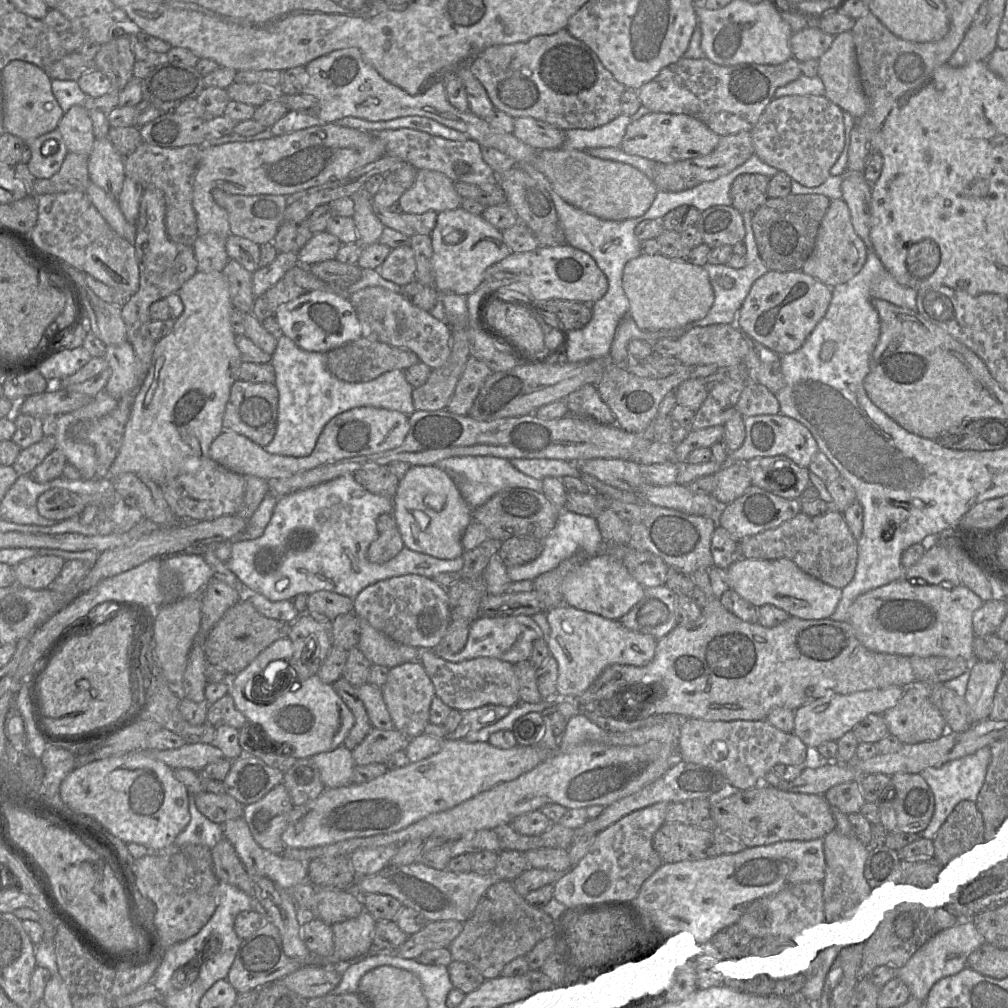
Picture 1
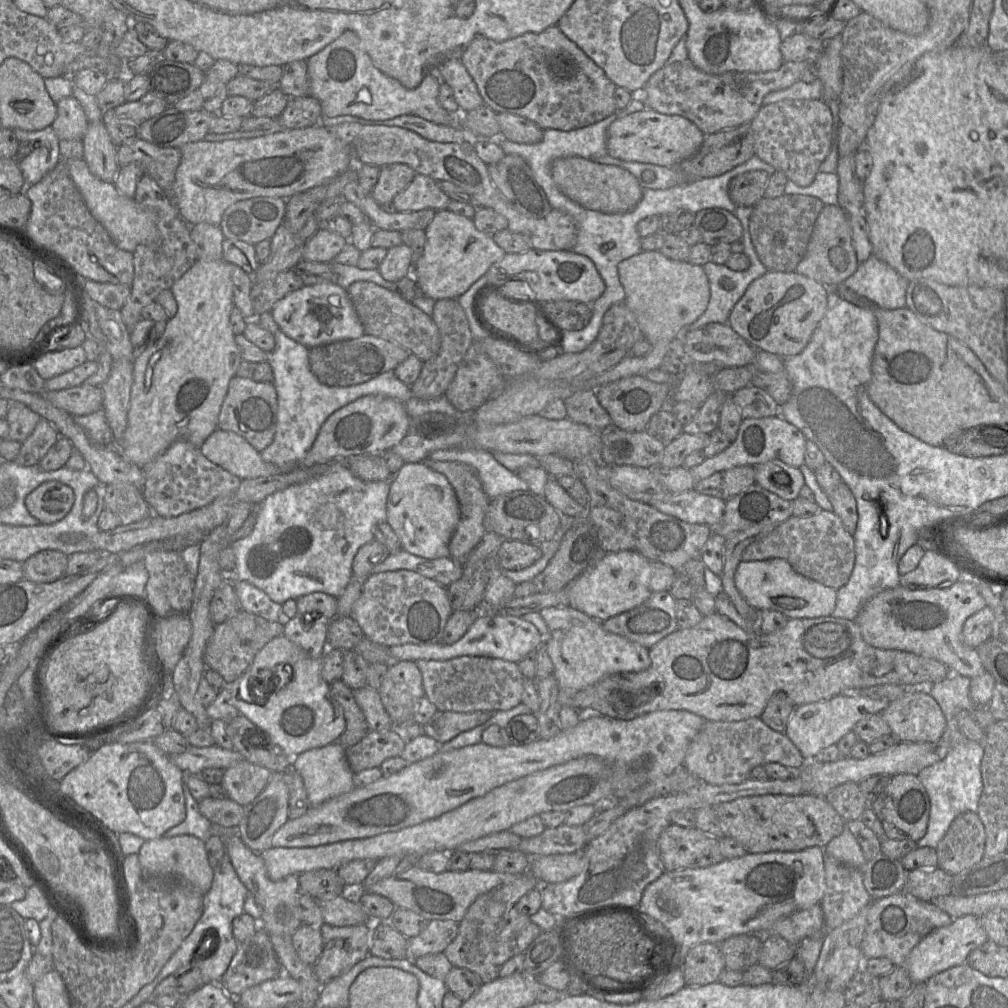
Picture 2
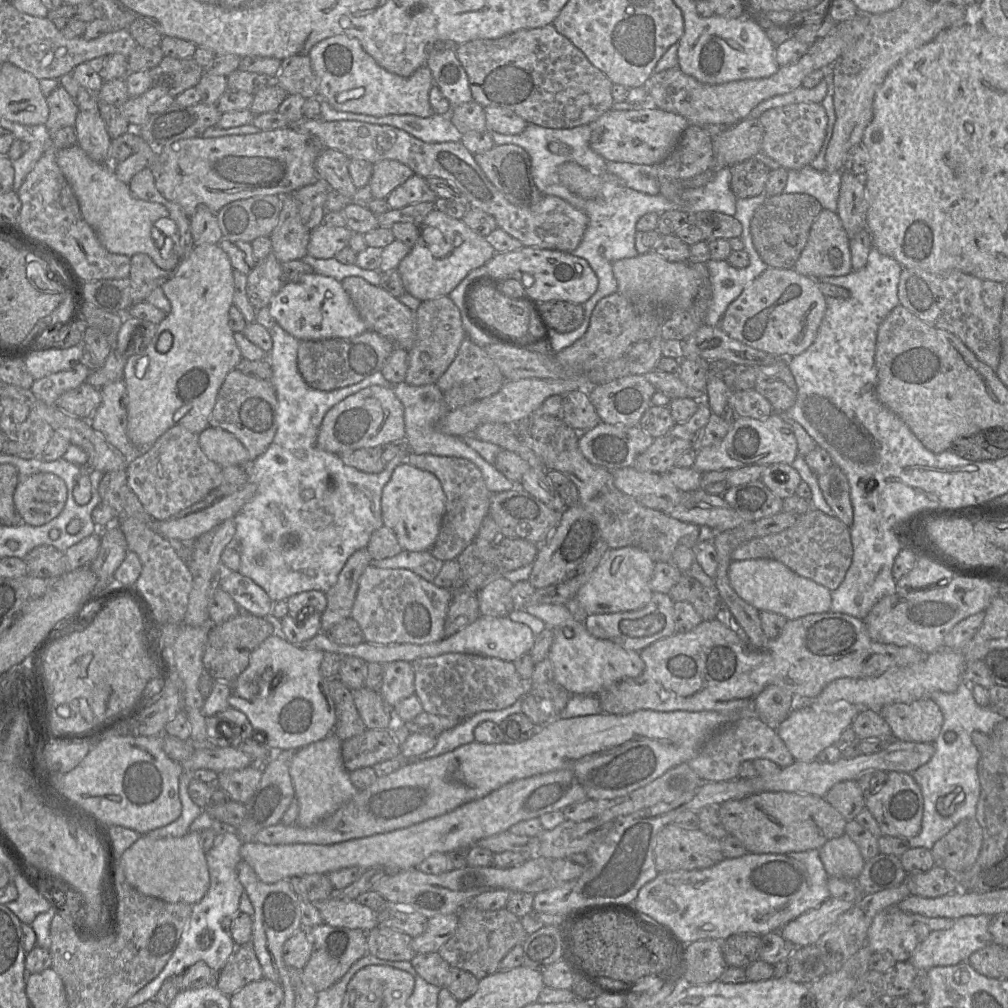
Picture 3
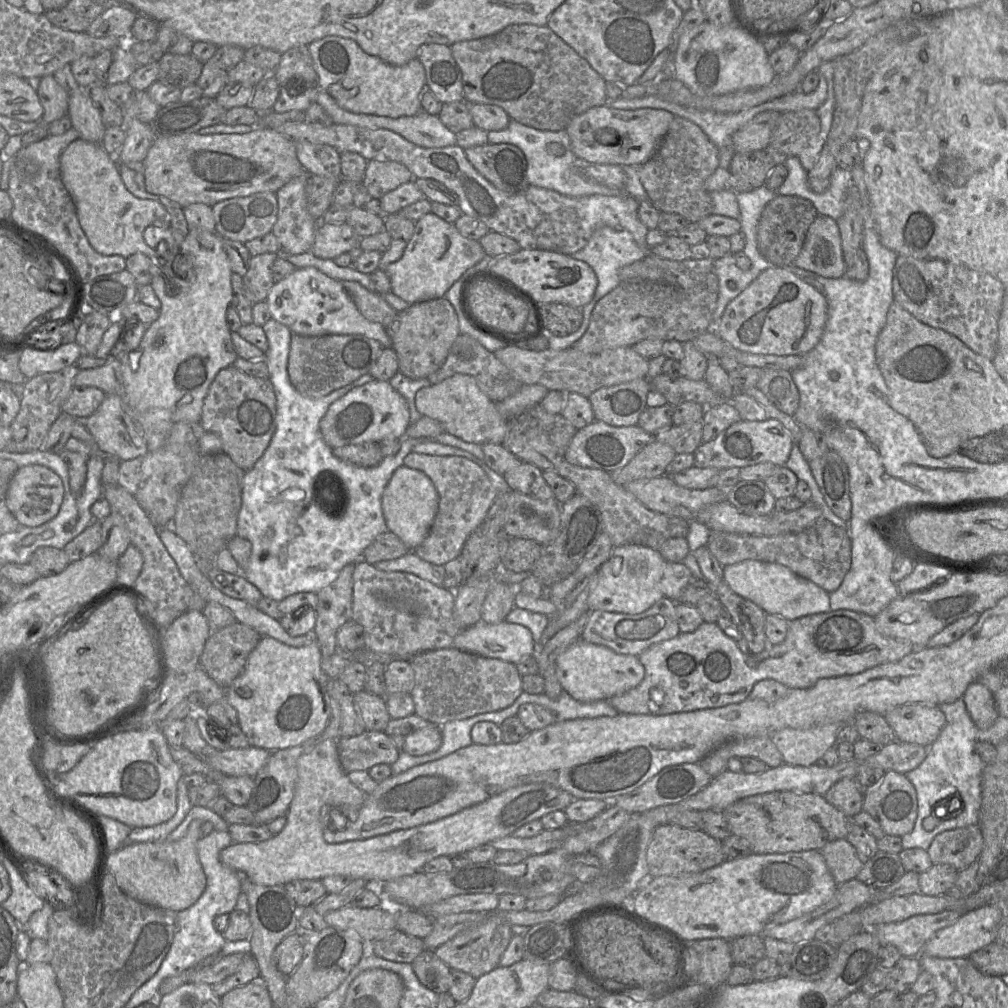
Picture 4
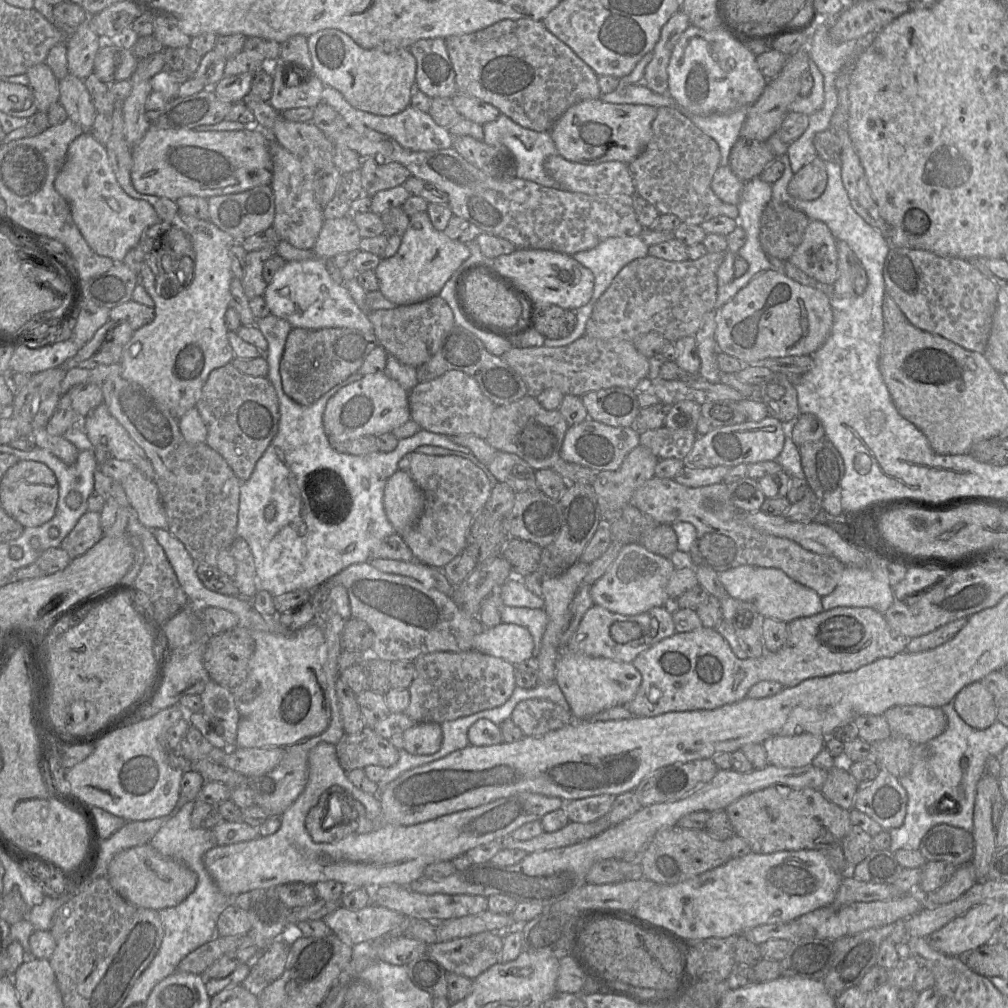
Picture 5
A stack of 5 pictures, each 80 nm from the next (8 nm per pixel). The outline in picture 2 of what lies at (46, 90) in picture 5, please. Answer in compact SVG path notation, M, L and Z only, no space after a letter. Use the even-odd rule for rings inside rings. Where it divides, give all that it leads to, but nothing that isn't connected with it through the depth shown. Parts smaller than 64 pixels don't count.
M73 96L61 99L57 106L57 115L52 128L60 140L82 140L89 121L87 116Z

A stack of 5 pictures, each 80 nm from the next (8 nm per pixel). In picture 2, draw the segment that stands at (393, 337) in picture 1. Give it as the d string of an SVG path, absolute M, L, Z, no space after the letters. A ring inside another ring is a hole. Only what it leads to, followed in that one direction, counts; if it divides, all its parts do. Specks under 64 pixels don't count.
M356 281L347 288L356 313L364 328L363 335L374 335L398 344L423 362L433 358L440 350L441 337L437 325L424 311L399 295L374 282Z

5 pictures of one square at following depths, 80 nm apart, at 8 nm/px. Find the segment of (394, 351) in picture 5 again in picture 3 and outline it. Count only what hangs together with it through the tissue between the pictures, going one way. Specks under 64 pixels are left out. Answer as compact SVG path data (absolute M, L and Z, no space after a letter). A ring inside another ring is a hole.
M448 297L423 301L416 314L416 340L408 351L408 370L405 382L411 386L435 384L454 361L466 338L459 308Z

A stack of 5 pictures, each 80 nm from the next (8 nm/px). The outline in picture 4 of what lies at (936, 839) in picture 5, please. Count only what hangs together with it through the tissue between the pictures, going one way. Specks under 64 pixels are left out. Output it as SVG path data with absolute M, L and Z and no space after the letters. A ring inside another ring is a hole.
M977 824L939 833L927 852L933 864L947 864L960 871L976 860L982 848L982 831Z

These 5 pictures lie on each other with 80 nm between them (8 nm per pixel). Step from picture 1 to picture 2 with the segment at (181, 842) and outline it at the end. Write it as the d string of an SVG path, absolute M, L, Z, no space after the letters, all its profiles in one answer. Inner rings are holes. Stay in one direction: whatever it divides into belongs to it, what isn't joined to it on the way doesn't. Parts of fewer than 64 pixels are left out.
M183 772L183 793L185 798L186 817L183 822L169 829L163 837L191 835L206 841L212 832L212 823L199 811L198 802L190 794L184 783L186 774Z

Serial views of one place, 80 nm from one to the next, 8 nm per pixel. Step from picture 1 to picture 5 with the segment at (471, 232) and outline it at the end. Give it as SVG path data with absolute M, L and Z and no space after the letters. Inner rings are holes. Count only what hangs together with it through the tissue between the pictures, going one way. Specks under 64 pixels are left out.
M426 211L417 212L409 216L409 225L402 236L398 251L390 258L381 259L374 270L379 280L379 291L397 306L416 304L437 296L452 274L470 257L470 254L467 244L454 241L443 231L436 230Z

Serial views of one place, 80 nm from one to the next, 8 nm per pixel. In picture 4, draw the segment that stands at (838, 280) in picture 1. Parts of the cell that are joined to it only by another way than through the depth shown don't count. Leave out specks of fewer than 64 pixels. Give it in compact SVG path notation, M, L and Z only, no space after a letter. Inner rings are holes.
M817 214L809 226L801 251L793 264L823 278L844 276L847 266L837 220Z

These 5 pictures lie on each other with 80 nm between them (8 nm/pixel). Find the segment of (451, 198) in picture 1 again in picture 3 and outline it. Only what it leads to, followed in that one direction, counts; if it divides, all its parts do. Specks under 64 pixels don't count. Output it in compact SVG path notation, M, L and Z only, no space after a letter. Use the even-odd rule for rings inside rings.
M414 174L395 188L386 198L392 210L421 202L434 203L437 195L430 189L424 177Z

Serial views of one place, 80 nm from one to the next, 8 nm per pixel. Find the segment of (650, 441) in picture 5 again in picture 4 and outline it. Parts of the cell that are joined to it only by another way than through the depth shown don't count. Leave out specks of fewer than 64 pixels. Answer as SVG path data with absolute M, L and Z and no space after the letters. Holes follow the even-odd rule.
M703 421L671 425L653 434L653 440L670 445L676 454L694 453L702 443Z

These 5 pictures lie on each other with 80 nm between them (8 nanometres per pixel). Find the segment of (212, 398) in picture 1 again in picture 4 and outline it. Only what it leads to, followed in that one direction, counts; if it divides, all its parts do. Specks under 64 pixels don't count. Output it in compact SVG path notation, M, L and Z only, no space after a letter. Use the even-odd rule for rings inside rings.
M191 228L189 230L188 236L181 245L180 253L174 259L173 268L177 274L177 277L183 279L182 282L173 282L169 286L165 287L165 283L169 282L169 280L165 280L162 275L156 275L152 279L150 285L161 302L159 317L156 321L148 326L139 346L136 349L124 353L121 357L122 382L126 393L124 400L124 410L133 418L133 420L135 421L135 426L136 423L157 423L160 421L168 421L172 423L186 422L189 424L201 424L203 401L208 392L209 386L220 370L229 366L233 366L235 359L238 358L237 352L231 340L232 332L229 330L226 320L226 311L232 302L232 270L228 256L223 248L223 238L216 232L209 232L200 228Z

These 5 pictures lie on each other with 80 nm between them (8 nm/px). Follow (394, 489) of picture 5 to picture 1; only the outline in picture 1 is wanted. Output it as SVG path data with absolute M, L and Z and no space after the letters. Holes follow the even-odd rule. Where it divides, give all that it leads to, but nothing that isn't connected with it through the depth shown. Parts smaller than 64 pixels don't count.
M437 465L410 466L399 479L392 504L392 515L405 547L439 559L454 559L463 555L465 550L461 539L473 518L473 510L453 478Z

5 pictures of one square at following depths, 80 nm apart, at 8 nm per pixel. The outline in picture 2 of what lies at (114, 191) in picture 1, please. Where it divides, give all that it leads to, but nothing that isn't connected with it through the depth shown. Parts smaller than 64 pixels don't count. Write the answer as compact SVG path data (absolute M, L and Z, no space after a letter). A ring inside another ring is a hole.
M89 123L82 143L83 159L90 172L104 182L114 183L120 168L117 146L112 142L104 123Z

